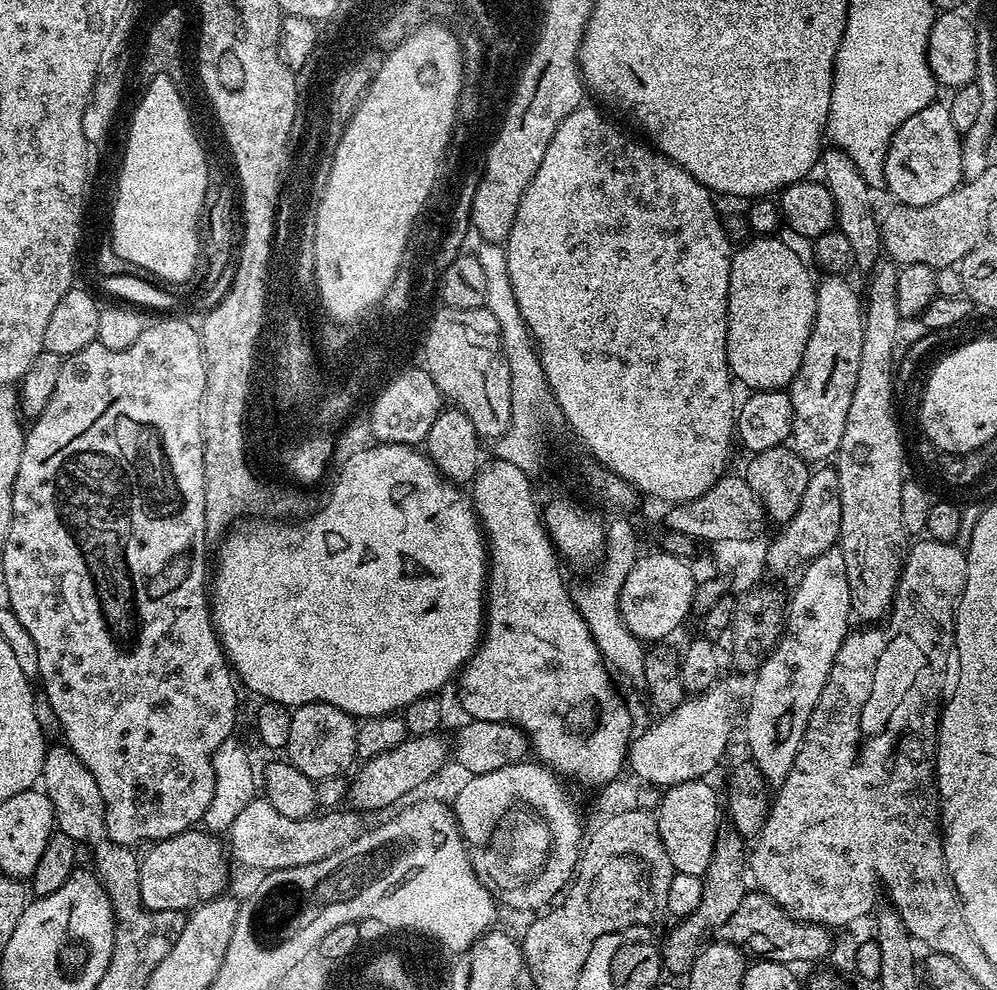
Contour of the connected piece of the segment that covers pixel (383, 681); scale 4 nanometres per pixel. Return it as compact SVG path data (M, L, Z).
M383 444L381 448L375 447L367 453L361 453L355 456L352 463L345 468L339 469L340 477L336 480L336 485L332 488L332 493L328 496L328 501L324 504L324 509L317 514L313 520L305 519L300 523L275 522L276 524L260 524L257 528L239 528L235 527L219 545L220 557L216 560L216 577L210 580L210 615L212 618L212 627L216 629L216 634L220 638L220 645L224 648L224 655L228 658L228 663L239 683L244 684L252 692L260 695L261 701L273 700L279 704L286 704L289 708L301 708L304 704L329 704L338 706L338 710L347 712L353 718L363 718L365 716L390 716L399 713L408 707L408 704L414 703L416 699L423 696L431 696L439 693L439 688L447 682L448 679L455 677L460 669L467 664L482 643L482 637L486 631L486 585L488 582L488 570L490 561L488 558L488 549L486 547L486 537L482 531L482 525L477 517L476 509L469 497L464 496L459 487L451 480L445 479L437 471L435 465L430 461L427 455L419 447L406 444Z

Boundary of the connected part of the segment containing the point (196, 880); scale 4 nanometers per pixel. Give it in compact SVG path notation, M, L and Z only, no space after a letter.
M189 830L155 841L140 860L140 901L144 907L192 910L221 895L227 889L230 856L220 849L220 840L219 835L207 830Z

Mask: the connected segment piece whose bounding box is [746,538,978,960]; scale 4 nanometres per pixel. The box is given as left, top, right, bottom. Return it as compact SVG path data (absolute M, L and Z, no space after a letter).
M920 538L911 545L908 555L904 558L904 569L900 571L900 581L896 587L896 598L892 602L892 610L888 613L882 626L864 626L861 632L849 631L848 637L838 650L838 658L834 658L834 666L828 675L826 686L814 706L808 719L806 734L800 743L798 754L794 758L794 766L790 766L790 774L775 789L774 799L768 810L768 820L762 826L760 835L755 837L746 864L750 869L750 880L757 889L769 896L783 912L795 920L806 920L810 924L823 924L829 930L844 928L855 920L860 920L868 911L877 907L876 883L884 880L888 892L892 895L891 903L904 918L913 941L925 944L928 952L950 954L950 958L960 960L963 948L978 949L978 941L970 934L970 926L966 926L964 911L960 905L952 881L948 878L948 867L944 864L944 841L937 833L936 796L932 796L932 741L933 723L935 721L935 672L942 662L943 652L947 651L951 633L951 606L956 592L964 579L964 571L968 568L967 551L959 543L947 540Z

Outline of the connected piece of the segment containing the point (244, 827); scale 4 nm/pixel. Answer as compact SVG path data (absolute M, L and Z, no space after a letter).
M253 798L227 830L226 840L232 843L231 859L248 868L264 868L260 870L265 873L282 868L304 868L307 864L324 860L330 854L341 852L361 835L361 813L356 810L342 811L328 810L322 814L325 816L316 814L307 820L295 820L286 818L286 814L278 814L266 798Z

